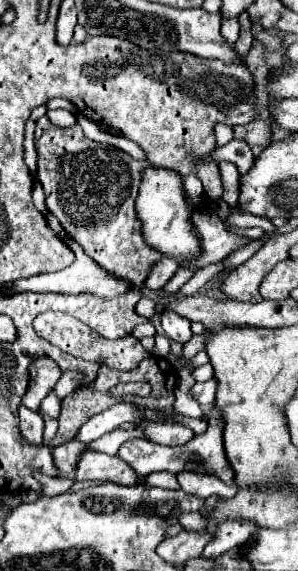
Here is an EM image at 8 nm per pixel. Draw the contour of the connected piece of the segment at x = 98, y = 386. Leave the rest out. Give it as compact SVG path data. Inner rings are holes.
M101 367L99 377L91 387L77 389L61 401L61 417L59 417L59 431L51 441L51 447L63 445L75 439L77 429L95 413L101 413L115 405L115 399L107 395L107 391L119 383L119 371Z

